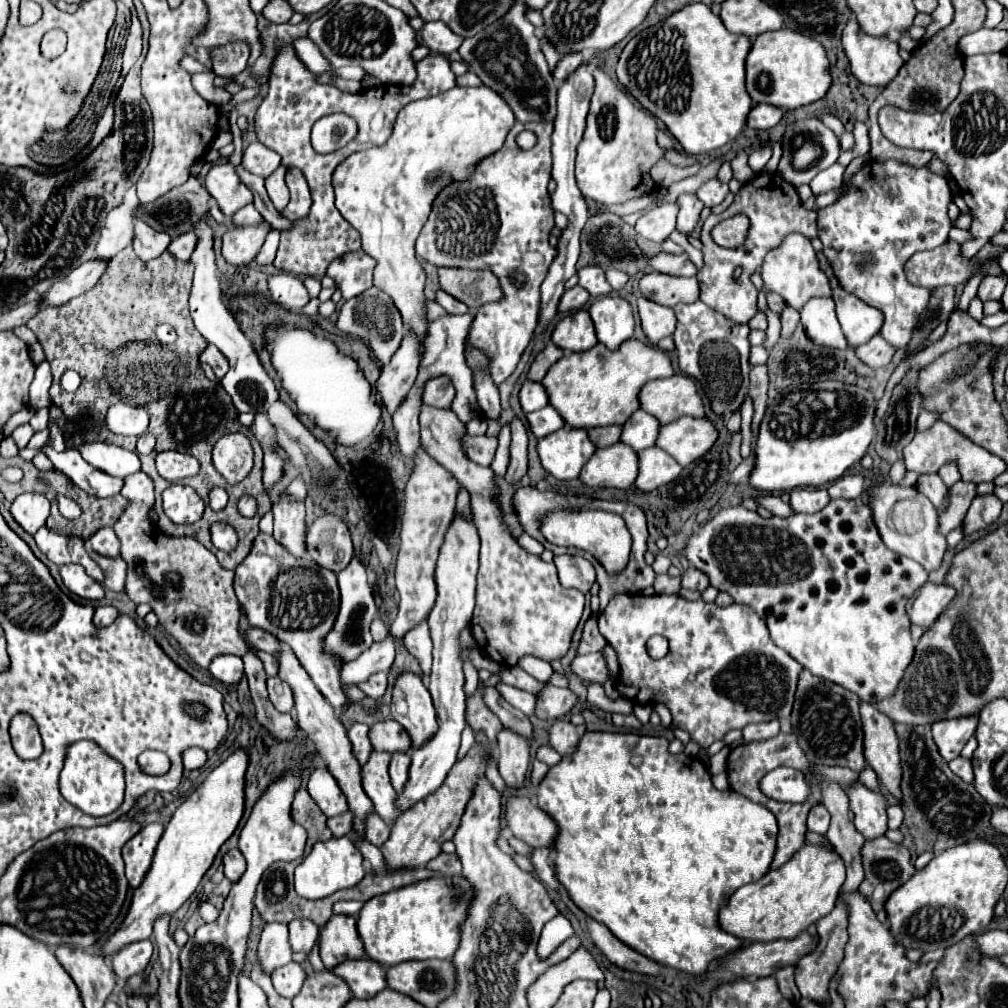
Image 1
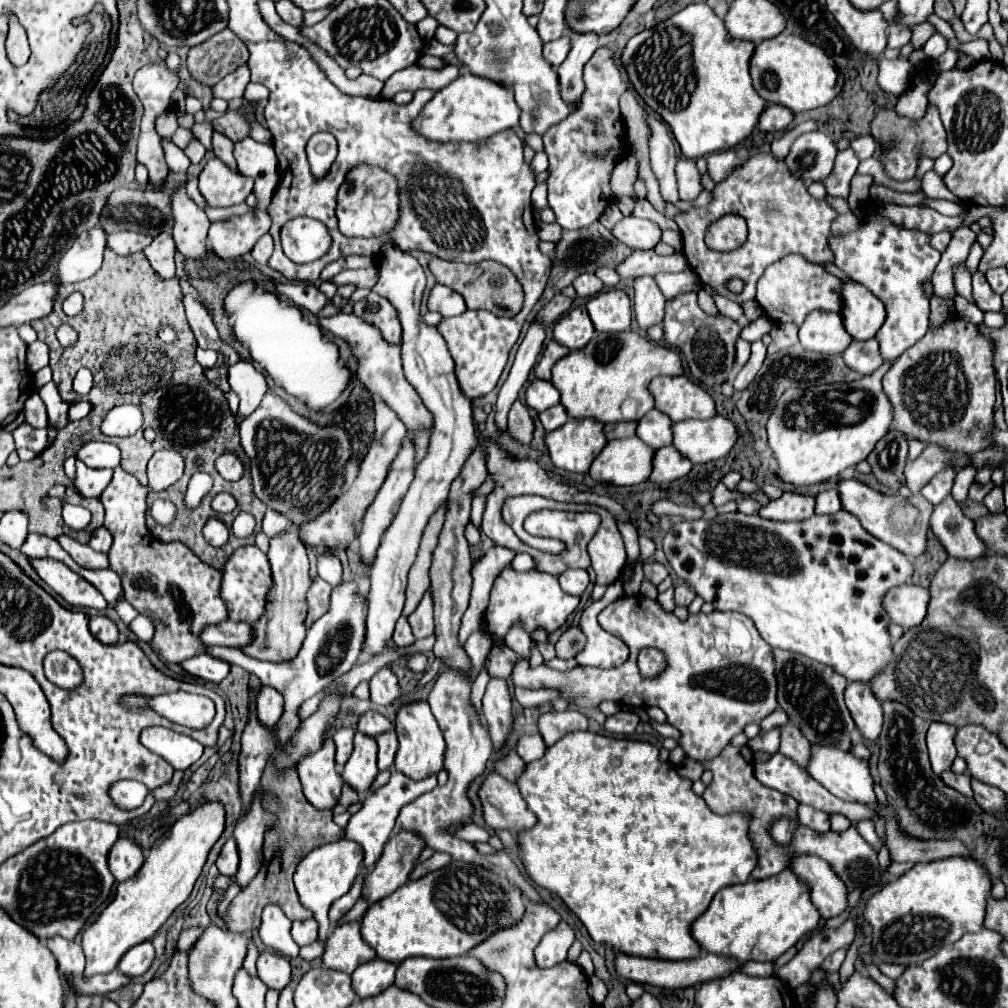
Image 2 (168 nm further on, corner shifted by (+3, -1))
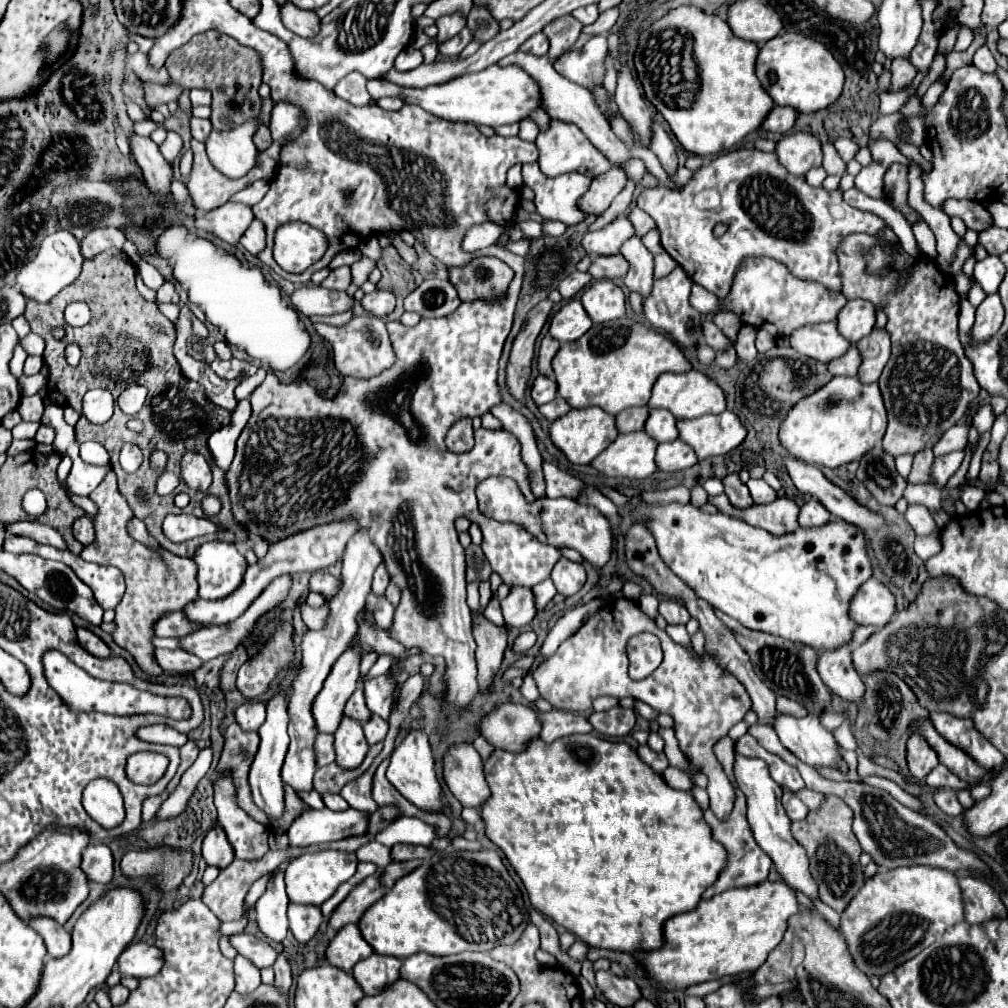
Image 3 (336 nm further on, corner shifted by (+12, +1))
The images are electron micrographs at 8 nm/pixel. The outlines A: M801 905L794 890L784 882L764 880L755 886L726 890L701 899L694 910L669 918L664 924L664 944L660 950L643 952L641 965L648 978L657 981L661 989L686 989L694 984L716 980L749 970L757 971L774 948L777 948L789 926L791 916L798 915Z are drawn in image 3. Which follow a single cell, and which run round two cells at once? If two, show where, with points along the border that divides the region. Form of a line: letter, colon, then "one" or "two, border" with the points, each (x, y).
A: one

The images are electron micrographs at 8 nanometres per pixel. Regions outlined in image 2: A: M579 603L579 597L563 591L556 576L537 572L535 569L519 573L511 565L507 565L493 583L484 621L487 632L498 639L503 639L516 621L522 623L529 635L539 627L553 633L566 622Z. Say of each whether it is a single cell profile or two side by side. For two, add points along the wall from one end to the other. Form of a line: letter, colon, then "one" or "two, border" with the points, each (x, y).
A: one

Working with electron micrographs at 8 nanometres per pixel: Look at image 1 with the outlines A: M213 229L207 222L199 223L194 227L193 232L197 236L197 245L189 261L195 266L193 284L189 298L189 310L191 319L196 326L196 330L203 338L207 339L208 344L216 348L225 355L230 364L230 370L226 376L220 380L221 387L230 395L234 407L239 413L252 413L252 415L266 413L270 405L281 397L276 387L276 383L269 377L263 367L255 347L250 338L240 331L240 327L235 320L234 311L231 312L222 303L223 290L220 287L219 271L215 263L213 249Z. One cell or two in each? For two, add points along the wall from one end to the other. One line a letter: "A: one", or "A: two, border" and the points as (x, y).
A: one

